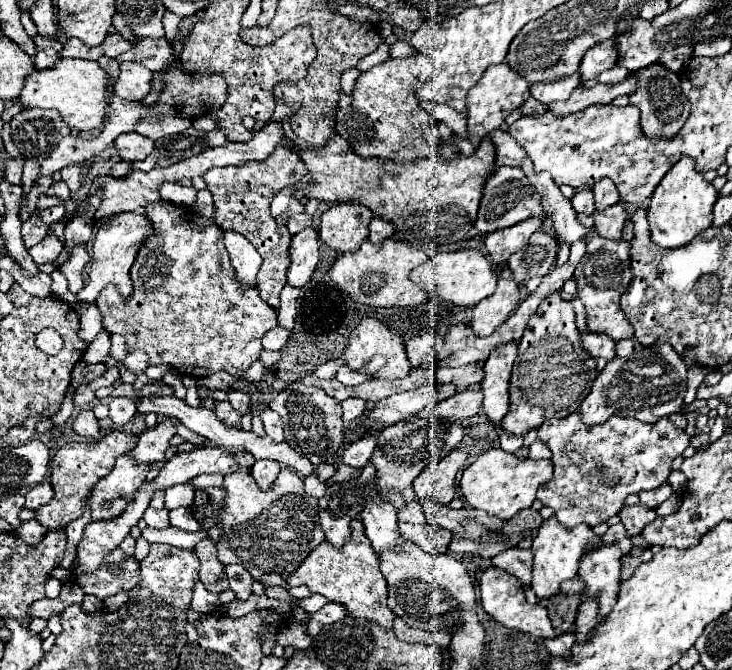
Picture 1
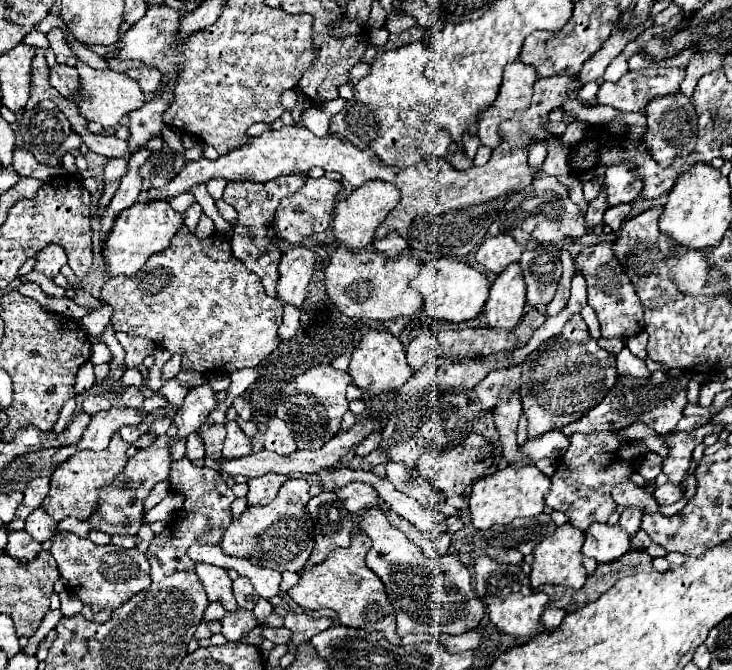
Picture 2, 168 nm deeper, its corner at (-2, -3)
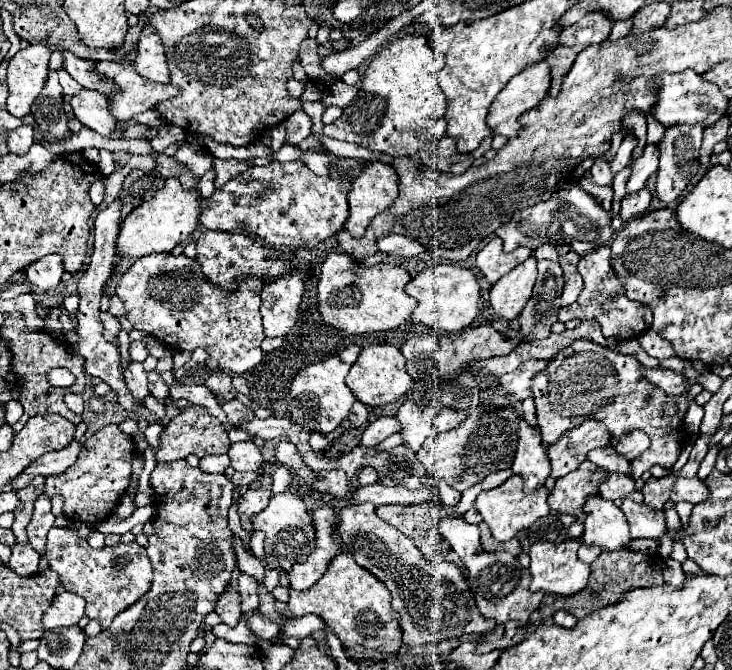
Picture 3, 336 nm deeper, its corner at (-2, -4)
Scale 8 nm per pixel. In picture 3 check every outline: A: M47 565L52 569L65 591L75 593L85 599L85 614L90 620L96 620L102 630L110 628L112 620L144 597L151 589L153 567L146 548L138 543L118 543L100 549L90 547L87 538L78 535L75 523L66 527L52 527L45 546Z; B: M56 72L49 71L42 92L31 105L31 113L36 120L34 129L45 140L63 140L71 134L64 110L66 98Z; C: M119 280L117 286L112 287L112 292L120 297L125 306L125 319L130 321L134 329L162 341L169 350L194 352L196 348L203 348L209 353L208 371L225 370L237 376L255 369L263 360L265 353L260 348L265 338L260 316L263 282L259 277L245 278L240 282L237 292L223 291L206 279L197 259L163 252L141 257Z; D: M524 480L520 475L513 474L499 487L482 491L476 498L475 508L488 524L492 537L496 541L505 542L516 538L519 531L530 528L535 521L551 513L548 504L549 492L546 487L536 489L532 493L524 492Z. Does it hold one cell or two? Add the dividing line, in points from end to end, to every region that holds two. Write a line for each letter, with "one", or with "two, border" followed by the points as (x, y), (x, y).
A: one
B: one
C: one
D: one

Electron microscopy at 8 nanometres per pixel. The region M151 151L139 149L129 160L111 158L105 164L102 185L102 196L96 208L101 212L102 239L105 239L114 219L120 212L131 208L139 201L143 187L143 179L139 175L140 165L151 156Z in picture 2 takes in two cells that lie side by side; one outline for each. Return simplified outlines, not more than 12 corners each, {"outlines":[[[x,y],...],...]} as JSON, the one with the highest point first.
{"outlines":[[[141,148],[129,158],[116,194],[101,212],[102,239],[120,212],[139,201],[139,168],[151,156]],[[111,158],[105,164],[104,190],[98,210],[108,208],[127,172],[127,160]]]}

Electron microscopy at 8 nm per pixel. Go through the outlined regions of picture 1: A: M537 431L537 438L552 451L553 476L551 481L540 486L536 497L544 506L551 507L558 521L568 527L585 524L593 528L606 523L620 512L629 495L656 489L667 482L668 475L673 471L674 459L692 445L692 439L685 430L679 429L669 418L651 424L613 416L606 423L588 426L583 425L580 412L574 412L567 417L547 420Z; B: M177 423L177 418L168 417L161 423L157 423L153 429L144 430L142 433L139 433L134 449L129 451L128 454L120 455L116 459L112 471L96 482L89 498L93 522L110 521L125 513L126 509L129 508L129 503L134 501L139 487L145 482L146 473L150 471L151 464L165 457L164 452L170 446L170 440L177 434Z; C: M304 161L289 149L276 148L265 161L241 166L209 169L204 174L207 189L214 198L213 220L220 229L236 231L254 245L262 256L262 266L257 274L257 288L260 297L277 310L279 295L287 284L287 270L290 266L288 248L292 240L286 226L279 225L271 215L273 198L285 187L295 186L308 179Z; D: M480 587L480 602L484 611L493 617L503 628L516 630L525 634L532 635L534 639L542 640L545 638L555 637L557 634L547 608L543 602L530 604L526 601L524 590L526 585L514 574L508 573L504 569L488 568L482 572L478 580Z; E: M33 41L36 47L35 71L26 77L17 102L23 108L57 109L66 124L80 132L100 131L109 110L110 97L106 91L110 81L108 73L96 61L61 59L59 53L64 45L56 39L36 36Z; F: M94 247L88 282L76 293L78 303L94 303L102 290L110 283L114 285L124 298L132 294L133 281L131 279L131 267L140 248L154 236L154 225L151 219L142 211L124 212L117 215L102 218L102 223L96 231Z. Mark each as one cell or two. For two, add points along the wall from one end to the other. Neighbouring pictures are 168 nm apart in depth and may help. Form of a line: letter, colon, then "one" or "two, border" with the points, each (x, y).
A: one
B: two, border (127, 454), (137, 462), (150, 464)
C: one
D: one
E: two, border (61, 59), (51, 68), (35, 68)
F: one

